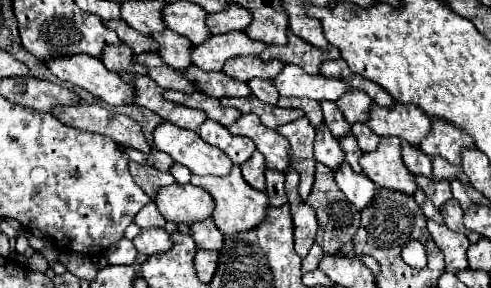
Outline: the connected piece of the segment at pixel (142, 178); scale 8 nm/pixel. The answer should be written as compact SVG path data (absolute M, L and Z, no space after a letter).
M129 162L129 172L133 176L133 180L137 182L137 186L143 188L143 192L147 192L147 196L151 196L155 200L157 192L161 186L171 186L175 180L169 172L159 172L155 168L137 164L137 162Z

